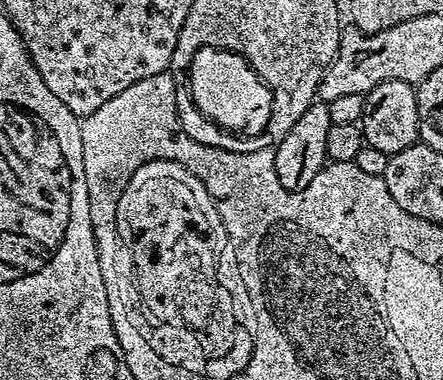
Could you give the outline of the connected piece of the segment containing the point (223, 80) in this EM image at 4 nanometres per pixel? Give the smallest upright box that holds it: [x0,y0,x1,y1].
[189,46,272,136]

